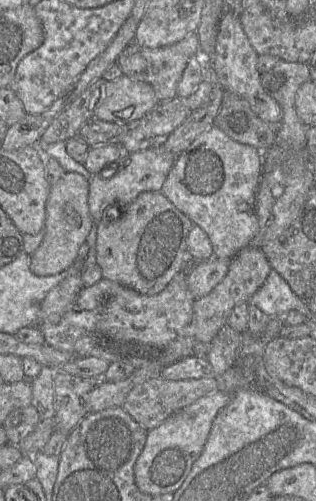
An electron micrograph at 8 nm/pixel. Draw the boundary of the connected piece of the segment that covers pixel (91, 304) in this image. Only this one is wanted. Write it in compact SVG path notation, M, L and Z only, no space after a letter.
M184 272L177 273L163 291L161 291L160 293L156 295L151 295L151 296L141 294L138 291L132 288L126 287L118 282L111 281L108 279L101 279L97 283L91 285L90 287L84 287L80 291L76 301L69 308L69 310L62 316L61 320L58 323L56 324L39 323L37 324L37 327L40 329L41 333L43 334L45 338L45 344L62 351L71 352L75 354L75 356L78 358L98 357L98 358L108 361L109 363L124 362L124 363L131 364L135 369L143 368L147 370L157 370L157 372L159 372L164 367L180 359L183 359L185 357L189 357L189 356L206 357L206 354L210 347L210 343L201 343L197 341L193 336L190 336L187 334L187 327L190 324L191 319L192 319L193 305L194 305L195 300L196 298L191 294L191 292L188 289Z

